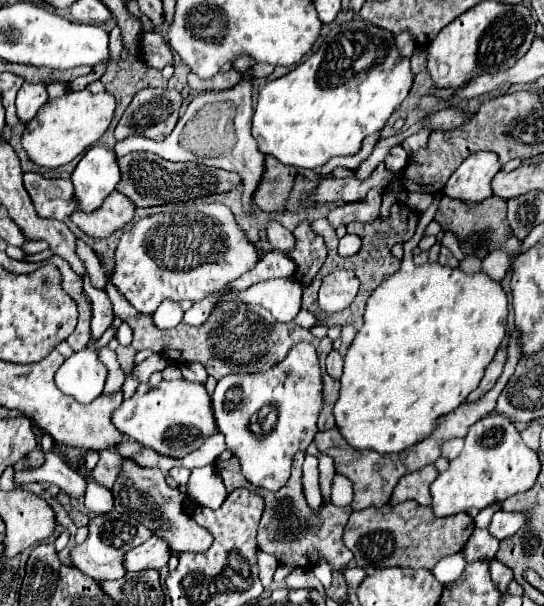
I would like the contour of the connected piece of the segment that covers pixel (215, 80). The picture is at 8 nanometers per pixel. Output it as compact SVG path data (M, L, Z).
M231 69L227 73L217 73L211 79L199 79L195 73L189 73L189 87L195 91L223 91L237 85L237 71Z

